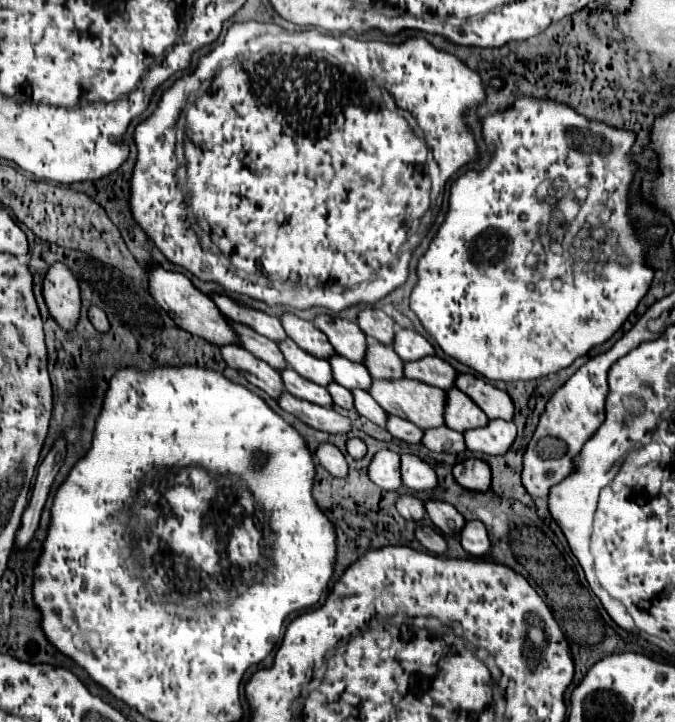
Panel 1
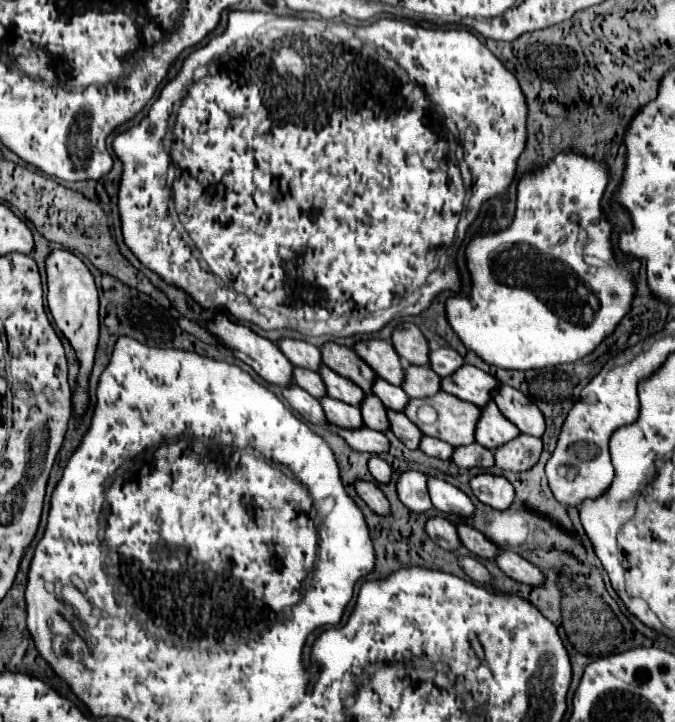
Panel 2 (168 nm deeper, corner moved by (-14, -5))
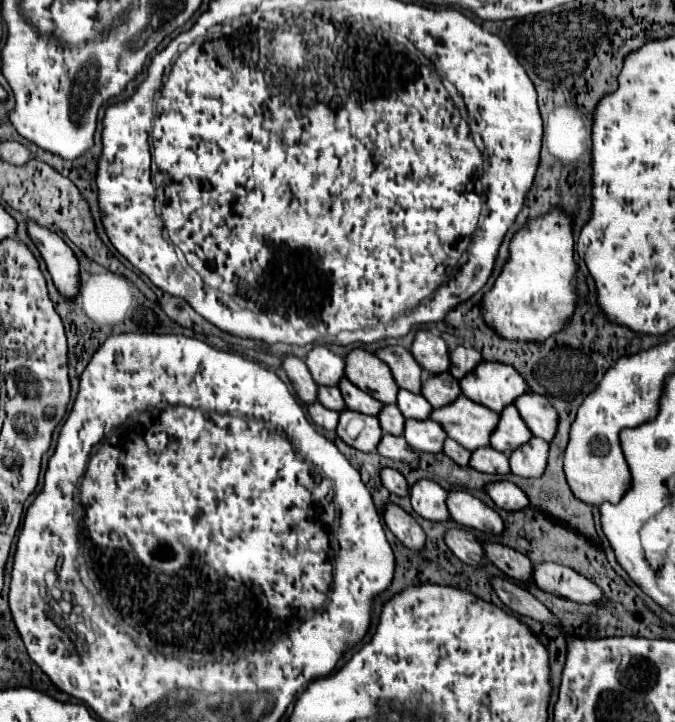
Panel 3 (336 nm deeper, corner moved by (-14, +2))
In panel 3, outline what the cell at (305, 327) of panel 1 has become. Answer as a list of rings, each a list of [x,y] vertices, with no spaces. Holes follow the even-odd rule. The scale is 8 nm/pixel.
[[[358,347],[344,357],[344,375],[380,403],[396,403],[398,385],[384,361]]]

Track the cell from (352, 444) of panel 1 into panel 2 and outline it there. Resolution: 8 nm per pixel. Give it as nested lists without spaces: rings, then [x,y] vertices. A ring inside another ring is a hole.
[[[378,456],[370,458],[368,468],[370,468],[370,474],[376,478],[378,484],[388,484],[392,480],[392,468]]]

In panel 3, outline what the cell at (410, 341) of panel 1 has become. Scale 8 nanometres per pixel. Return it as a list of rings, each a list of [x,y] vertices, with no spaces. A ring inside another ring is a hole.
[[[456,347],[450,351],[450,373],[452,373],[452,377],[462,379],[464,373],[474,369],[480,361],[482,361],[482,355],[478,351],[466,349],[466,347]]]

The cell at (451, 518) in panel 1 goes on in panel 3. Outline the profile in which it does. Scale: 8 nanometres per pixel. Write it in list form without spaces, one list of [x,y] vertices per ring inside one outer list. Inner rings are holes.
[[[482,543],[486,557],[508,577],[518,581],[530,581],[532,563],[526,555],[502,545],[502,543]]]

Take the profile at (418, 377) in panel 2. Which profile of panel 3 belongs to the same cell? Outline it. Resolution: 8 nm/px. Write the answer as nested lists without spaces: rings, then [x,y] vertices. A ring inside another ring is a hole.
[[[444,371],[440,375],[428,375],[428,379],[424,379],[424,385],[422,385],[422,395],[428,399],[428,403],[434,409],[448,405],[460,393],[462,391],[460,391],[458,381],[448,371]]]

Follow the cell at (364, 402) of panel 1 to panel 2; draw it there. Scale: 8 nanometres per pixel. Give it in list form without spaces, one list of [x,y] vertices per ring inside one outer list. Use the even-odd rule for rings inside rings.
[[[388,410],[388,418],[392,424],[392,432],[396,434],[396,438],[410,450],[418,450],[420,440],[422,440],[422,430],[416,428],[414,422],[408,420],[408,416],[404,416],[402,412],[392,412]]]

